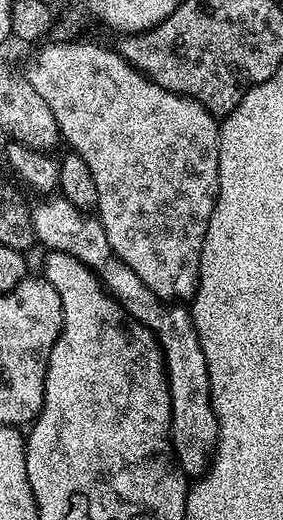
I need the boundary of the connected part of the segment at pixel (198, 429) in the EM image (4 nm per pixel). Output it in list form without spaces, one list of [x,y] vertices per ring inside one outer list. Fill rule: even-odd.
[[[47,196],[40,202],[43,203],[39,207],[36,205],[33,210],[36,239],[40,243],[44,242],[48,251],[60,250],[72,254],[90,266],[102,278],[103,285],[110,290],[111,295],[127,309],[127,313],[155,333],[167,367],[167,384],[171,387],[171,433],[179,467],[188,476],[206,474],[215,447],[219,445],[219,421],[211,407],[209,368],[190,309],[186,305],[175,304],[170,310],[166,301],[145,288],[141,276],[137,276],[133,268],[111,253],[105,228],[98,217],[85,216],[84,211],[78,210],[62,196]]]

